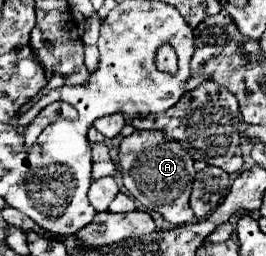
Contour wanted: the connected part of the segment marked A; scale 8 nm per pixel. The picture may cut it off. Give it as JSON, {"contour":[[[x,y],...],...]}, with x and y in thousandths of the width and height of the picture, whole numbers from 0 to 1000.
{"contour":[[[508,508],[492,531],[455,547],[447,570],[447,656],[462,688],[462,727],[485,758],[545,813],[598,828],[650,883],[680,883],[726,859],[726,820],[711,805],[718,727],[726,727],[726,617],[665,547],[635,547],[590,508]]]}

